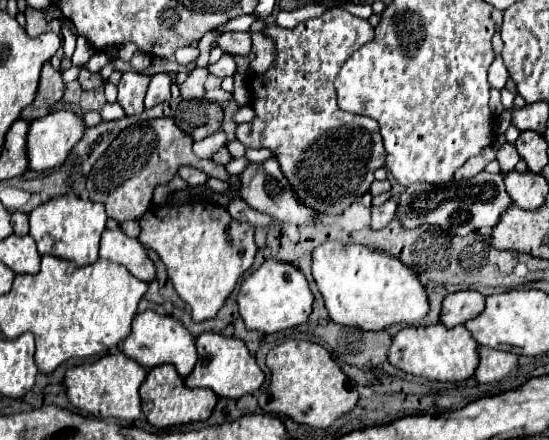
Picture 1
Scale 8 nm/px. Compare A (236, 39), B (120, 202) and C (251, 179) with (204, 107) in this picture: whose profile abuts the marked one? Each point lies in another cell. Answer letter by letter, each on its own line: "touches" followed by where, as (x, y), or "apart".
A: apart
B: touches (182, 130)
C: apart

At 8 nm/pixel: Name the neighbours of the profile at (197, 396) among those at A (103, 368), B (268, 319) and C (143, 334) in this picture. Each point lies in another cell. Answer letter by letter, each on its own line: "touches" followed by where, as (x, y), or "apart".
A: touches (140, 396)
B: apart
C: touches (172, 365)

